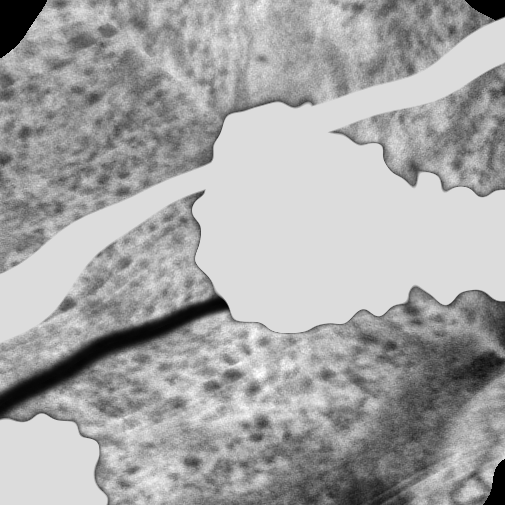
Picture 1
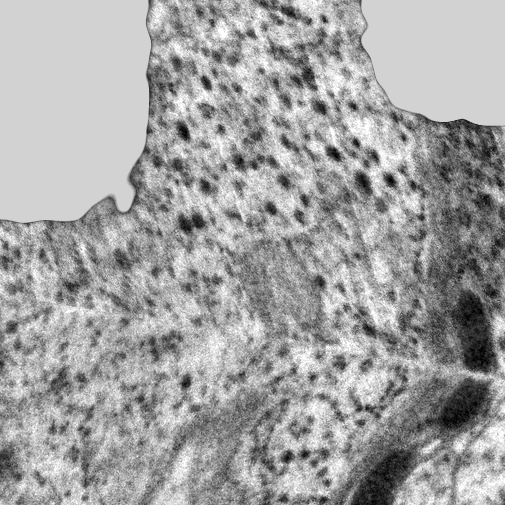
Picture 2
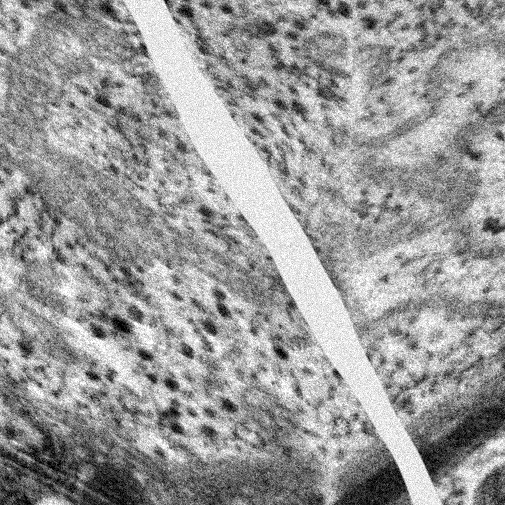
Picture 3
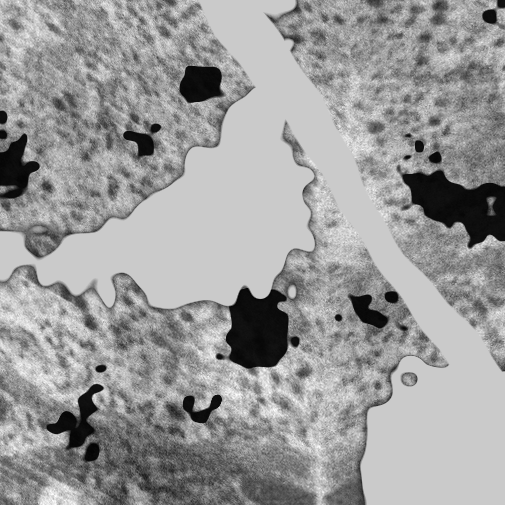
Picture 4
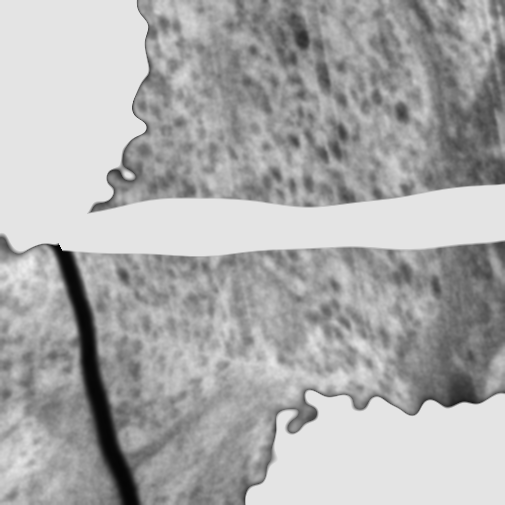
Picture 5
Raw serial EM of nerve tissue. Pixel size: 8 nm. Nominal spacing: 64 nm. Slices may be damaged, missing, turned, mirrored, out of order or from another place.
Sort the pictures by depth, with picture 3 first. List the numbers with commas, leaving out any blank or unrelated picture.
3, 1, 5, 4, 2

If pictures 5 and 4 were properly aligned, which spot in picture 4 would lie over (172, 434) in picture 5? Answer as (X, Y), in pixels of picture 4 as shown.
(429, 225)

